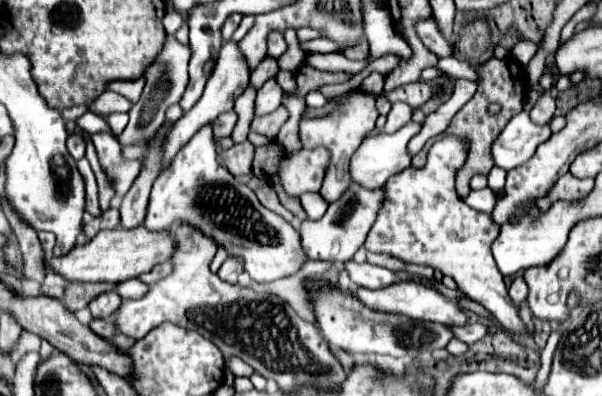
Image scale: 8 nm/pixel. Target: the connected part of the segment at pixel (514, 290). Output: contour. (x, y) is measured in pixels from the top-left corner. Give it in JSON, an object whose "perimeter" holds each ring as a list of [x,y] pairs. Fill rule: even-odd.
{"perimeter":[[[521,275],[515,277],[515,281],[513,281],[511,287],[509,287],[509,297],[513,299],[513,303],[515,303],[517,307],[521,307],[521,303],[527,299],[527,293],[529,293],[529,287],[527,287],[527,283],[523,281],[523,277],[521,277]]]}

